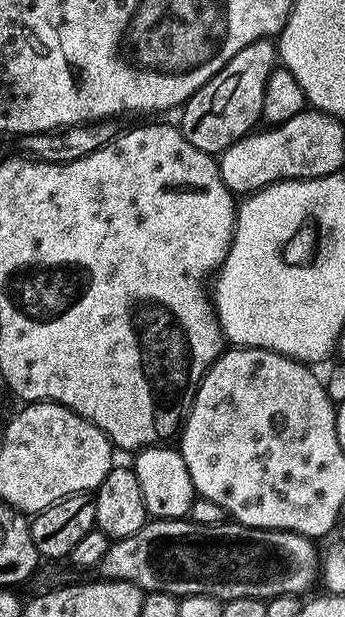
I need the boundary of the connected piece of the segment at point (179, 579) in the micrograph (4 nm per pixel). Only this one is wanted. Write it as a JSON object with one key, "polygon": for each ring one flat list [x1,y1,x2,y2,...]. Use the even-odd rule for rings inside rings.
{"polygon":[[185,519,149,521,137,533,112,542,109,553,101,557,97,568,100,579,116,579,136,583,141,590,170,595,212,595,224,601,237,597,269,600,278,595,306,596,311,586,321,579,321,551,306,535,292,531,267,531,263,527,246,527,243,523,224,521,217,525,201,525]]}

